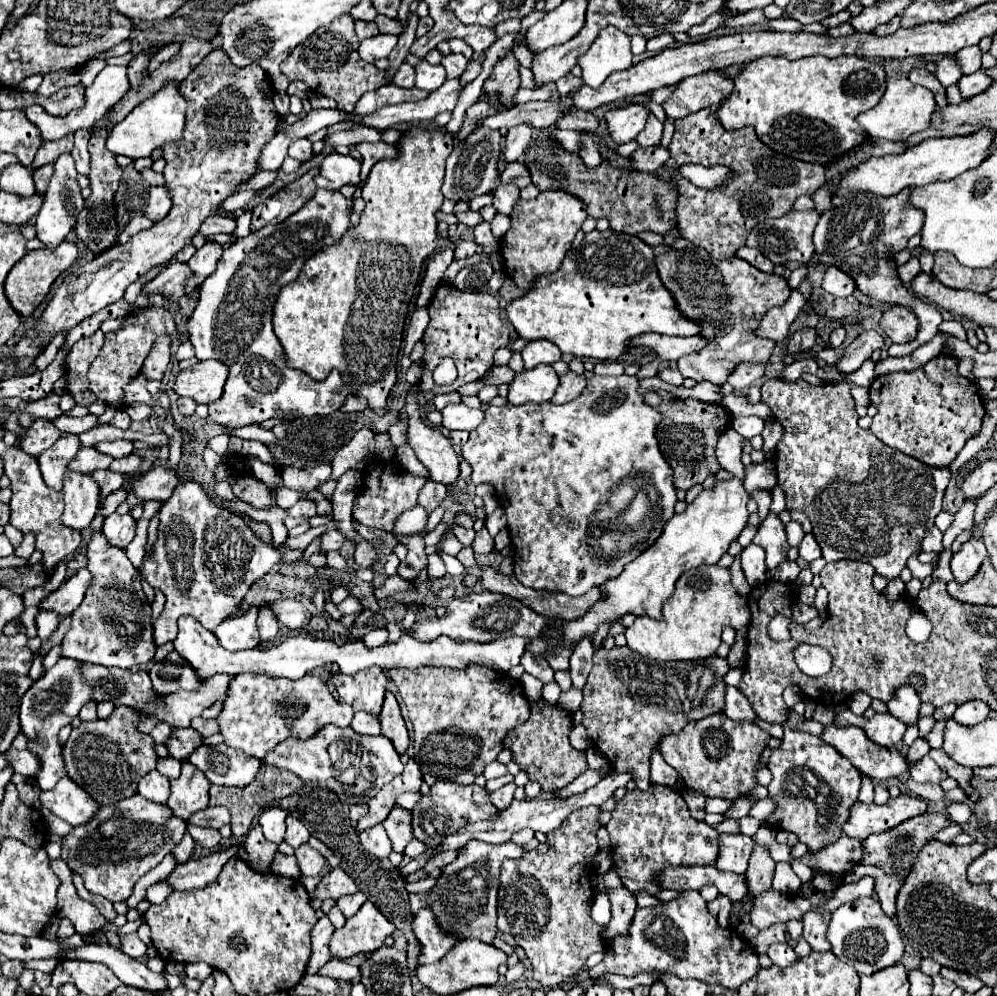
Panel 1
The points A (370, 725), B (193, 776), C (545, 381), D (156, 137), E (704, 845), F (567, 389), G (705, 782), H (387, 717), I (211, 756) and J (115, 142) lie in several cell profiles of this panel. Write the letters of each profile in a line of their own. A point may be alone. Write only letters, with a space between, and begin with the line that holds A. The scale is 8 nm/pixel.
A
B
C
D J
E
F
G
H
I

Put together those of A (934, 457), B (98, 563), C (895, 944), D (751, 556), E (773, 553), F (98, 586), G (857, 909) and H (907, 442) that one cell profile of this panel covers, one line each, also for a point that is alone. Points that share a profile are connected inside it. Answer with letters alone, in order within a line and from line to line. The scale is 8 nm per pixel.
A H
B F
C G
D
E

